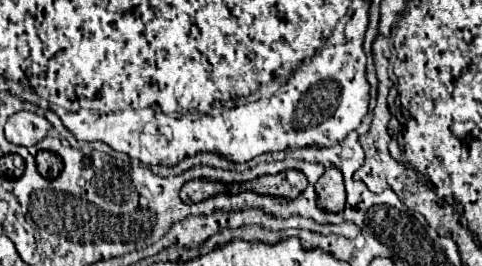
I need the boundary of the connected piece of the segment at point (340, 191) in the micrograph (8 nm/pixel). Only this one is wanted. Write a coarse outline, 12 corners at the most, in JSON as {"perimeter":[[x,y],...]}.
{"perimeter":[[328,168],[316,182],[318,206],[342,212],[346,190],[342,172]]}

